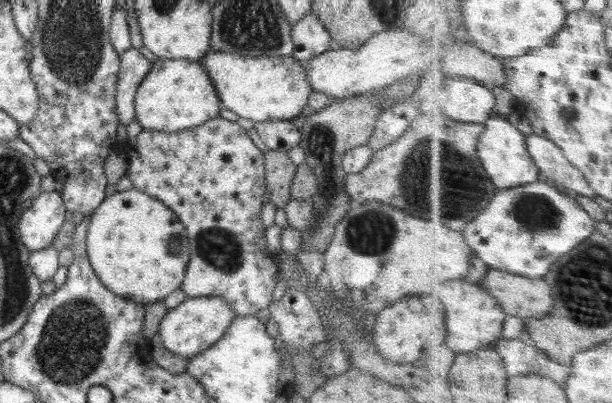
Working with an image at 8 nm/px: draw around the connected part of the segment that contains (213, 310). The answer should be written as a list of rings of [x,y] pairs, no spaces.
[[[186,297],[180,305],[169,310],[162,318],[159,336],[168,351],[189,359],[216,343],[236,316],[232,308],[220,297]]]

